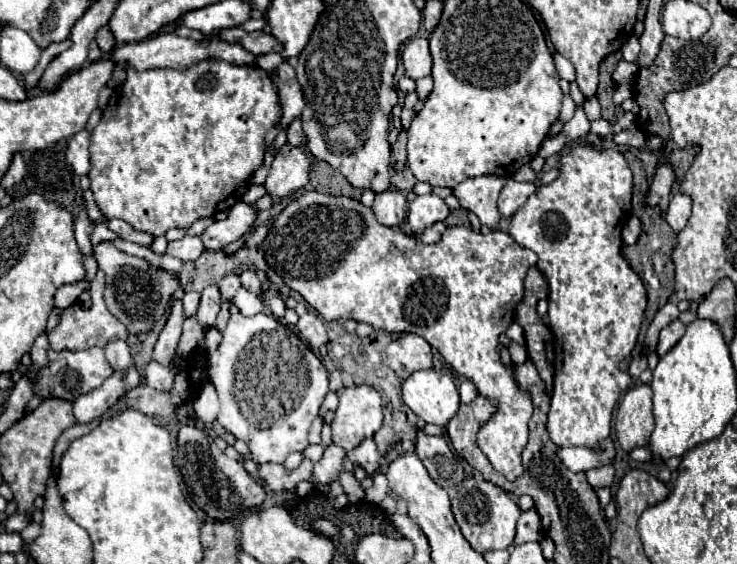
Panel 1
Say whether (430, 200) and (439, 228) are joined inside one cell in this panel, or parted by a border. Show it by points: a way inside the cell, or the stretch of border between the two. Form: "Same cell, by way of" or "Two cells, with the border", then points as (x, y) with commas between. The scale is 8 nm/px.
Two cells, with the border (420, 240), (421, 235), (429, 227), (432, 227), (435, 223), (443, 222)

